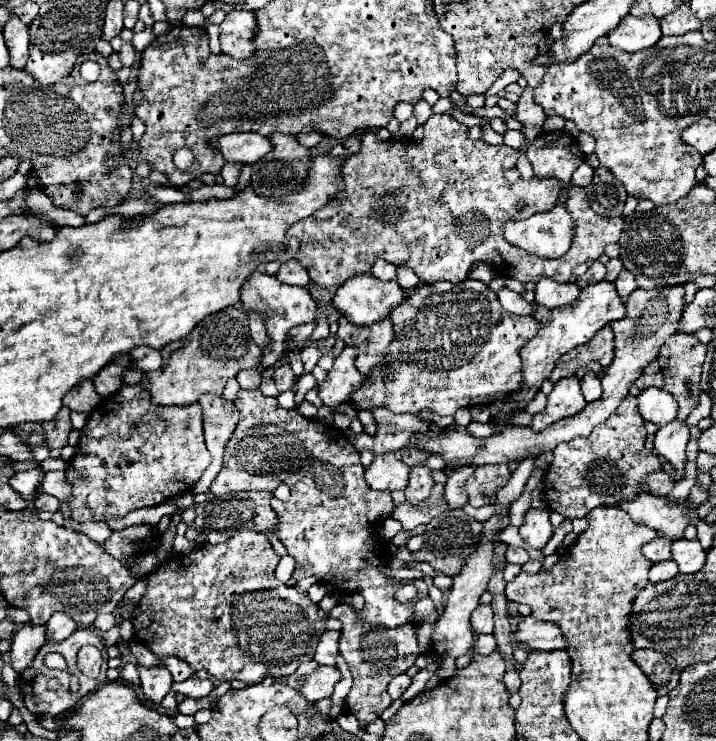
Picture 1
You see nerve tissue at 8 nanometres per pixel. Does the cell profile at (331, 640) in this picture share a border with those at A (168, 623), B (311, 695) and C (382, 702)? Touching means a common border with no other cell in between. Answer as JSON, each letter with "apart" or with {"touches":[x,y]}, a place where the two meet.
{"A":{"touches":[317,644]},"B":{"touches":[323,664]},"C":{"touches":[338,642]}}

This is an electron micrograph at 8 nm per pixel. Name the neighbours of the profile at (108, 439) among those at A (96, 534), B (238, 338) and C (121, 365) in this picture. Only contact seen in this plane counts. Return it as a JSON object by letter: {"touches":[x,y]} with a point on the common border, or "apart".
{"A":{"touches":[92,520]},"B":{"touches":[161,404]},"C":{"touches":[112,394]}}

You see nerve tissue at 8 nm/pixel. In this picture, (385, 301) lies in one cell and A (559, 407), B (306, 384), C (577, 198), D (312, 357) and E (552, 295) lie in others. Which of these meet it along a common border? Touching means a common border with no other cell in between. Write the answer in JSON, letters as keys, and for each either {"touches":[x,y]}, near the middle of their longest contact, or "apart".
{"A":"apart","B":"apart","C":{"touches":[352,276]},"D":"apart","E":"apart"}

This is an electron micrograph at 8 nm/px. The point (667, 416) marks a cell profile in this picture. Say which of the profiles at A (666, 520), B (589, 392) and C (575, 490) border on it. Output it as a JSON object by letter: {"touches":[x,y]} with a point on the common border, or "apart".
{"A":"apart","B":"apart","C":{"touches":[640,411]}}

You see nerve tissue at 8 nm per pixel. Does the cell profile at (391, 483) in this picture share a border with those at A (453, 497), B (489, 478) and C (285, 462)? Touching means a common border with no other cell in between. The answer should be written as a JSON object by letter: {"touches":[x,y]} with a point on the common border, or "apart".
{"A":"apart","B":"apart","C":{"touches":[370,486]}}

